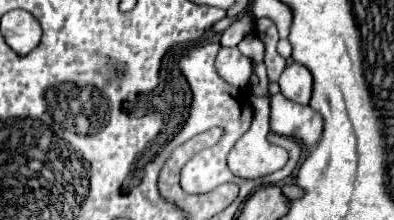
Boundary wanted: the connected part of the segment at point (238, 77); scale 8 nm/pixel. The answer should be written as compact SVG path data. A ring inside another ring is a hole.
M221 48L217 54L215 68L221 74L221 78L225 78L235 88L245 90L249 86L249 76L253 74L253 62L247 56L243 56L237 48Z

